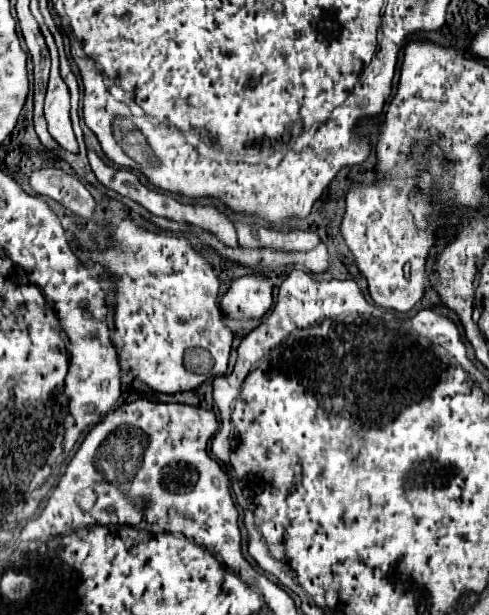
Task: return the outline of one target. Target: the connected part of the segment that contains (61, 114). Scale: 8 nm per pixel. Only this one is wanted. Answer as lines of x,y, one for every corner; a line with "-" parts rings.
40,24
40,30
46,38
46,44
50,48
50,56
52,56
52,70
50,70
50,82
48,82
48,92
46,92
46,102
44,102
44,116
48,122
48,132
52,134
52,138
66,150
76,152
78,150
78,142
76,136
72,132
72,122
70,122
70,94
68,94
68,86
64,84
62,76
60,76
60,62
58,62
58,50
54,44
54,38
48,30
46,24

